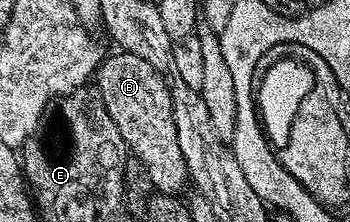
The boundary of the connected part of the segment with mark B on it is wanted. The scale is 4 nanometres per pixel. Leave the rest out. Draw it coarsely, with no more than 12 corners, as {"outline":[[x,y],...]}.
{"outline":[[119,50],[95,91],[151,187],[190,181],[172,95],[146,58]]}

